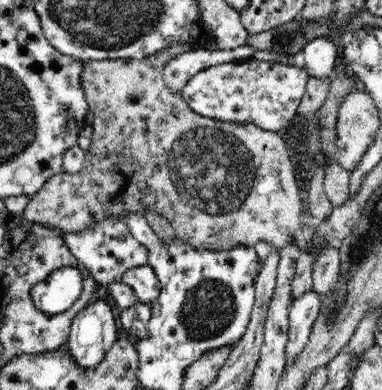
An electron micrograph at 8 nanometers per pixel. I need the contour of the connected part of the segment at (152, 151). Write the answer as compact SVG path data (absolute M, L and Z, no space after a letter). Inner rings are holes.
M175 41L170 45L160 48L155 54L149 54L145 58L138 60L137 58L119 58L119 60L97 60L85 61L83 63L83 71L80 74L80 83L83 89L87 107L92 113L91 126L93 127L93 144L91 150L85 156L85 166L81 172L77 174L69 174L61 171L47 179L47 182L32 196L31 203L27 205L23 215L27 222L41 223L57 229L60 232L78 231L90 225L93 221L102 219L105 215L117 215L124 220L124 214L129 211L141 211L143 208L151 207L161 216L167 218L175 229L175 234L179 241L187 241L195 245L198 249L212 251L228 251L235 247L253 247L257 242L267 242L277 250L281 250L285 244L294 244L300 252L306 252L312 256L312 288L322 296L331 290L336 283L337 276L340 271L340 254L337 248L331 246L327 241L317 241L317 227L313 225L313 217L304 202L304 198L300 196L300 188L298 181L294 175L294 163L291 157L291 150L288 148L287 140L280 132L263 130L255 126L253 123L237 123L237 122L221 122L211 118L205 118L189 108L189 105L182 99L181 94L173 94L169 87L165 84L163 71L165 66L177 56L190 52L194 48L191 43Z

